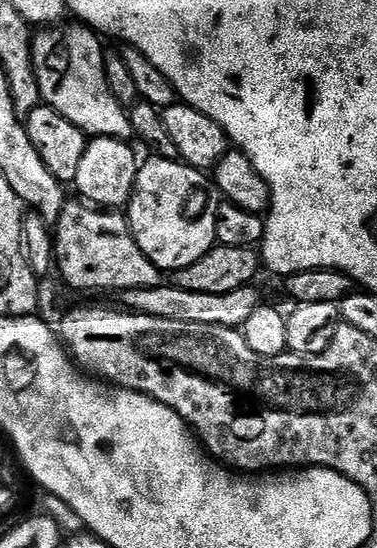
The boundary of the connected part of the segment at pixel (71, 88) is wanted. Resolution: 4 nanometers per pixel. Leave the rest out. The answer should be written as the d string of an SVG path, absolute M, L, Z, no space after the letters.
M53 25L38 30L33 36L33 68L44 106L67 117L67 121L84 131L86 136L132 140L134 133L129 112L115 101L107 85L106 48L101 47L98 32L84 25L65 26Z

